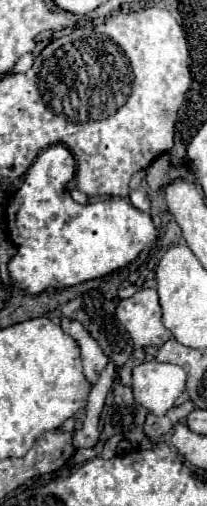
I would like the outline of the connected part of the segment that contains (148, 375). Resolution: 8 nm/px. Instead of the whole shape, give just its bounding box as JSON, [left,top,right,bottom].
[133,361,187,415]

